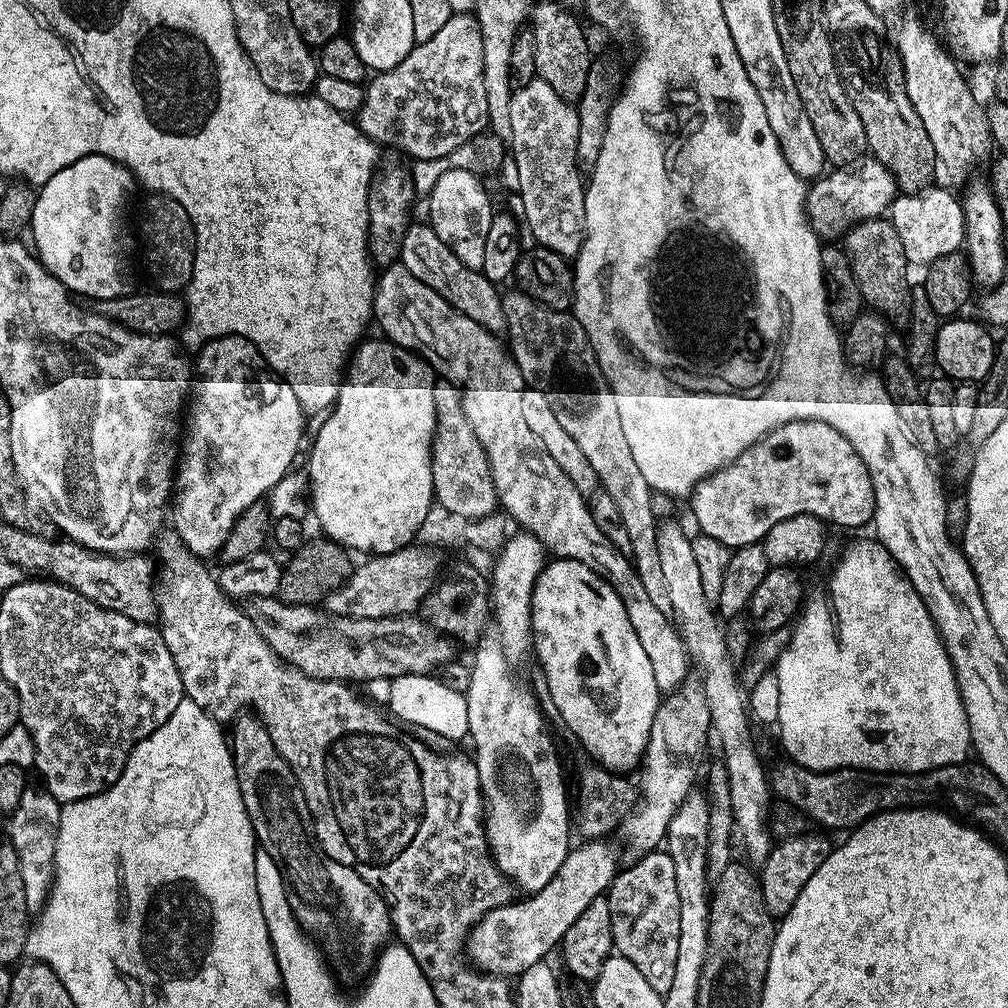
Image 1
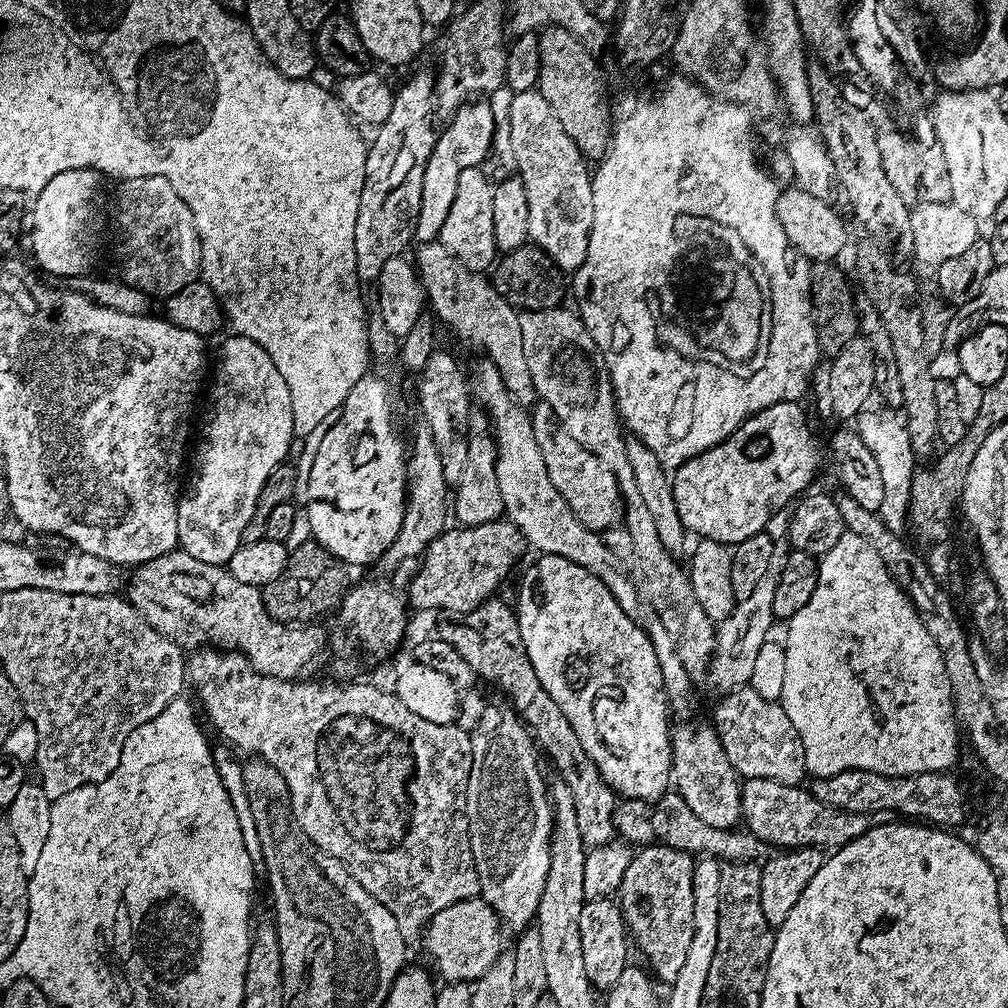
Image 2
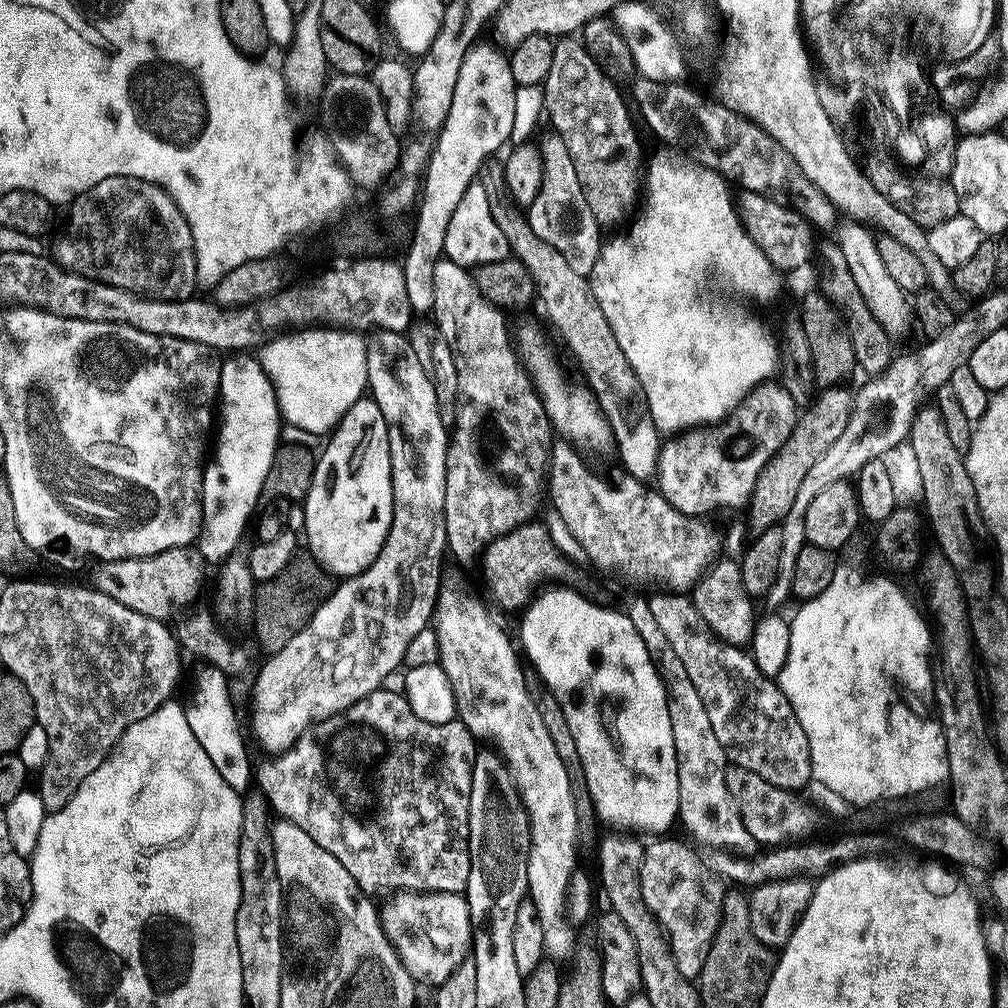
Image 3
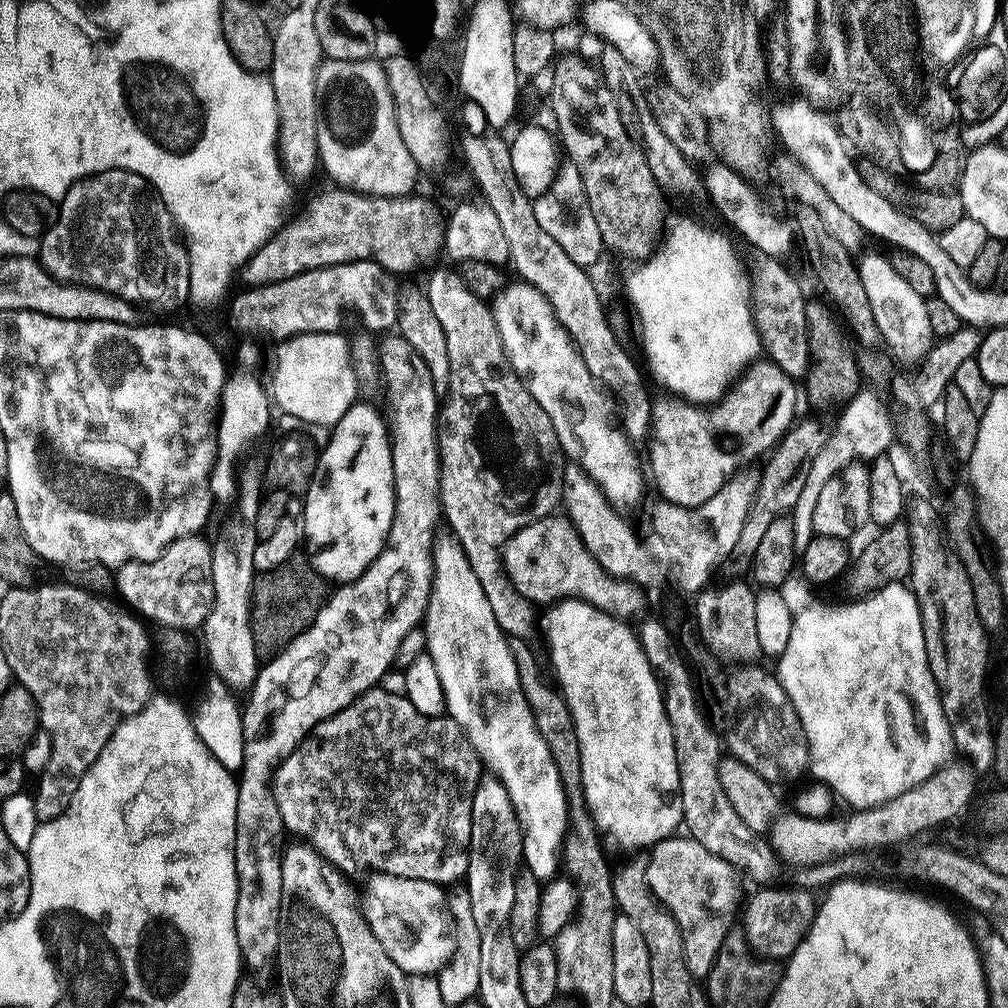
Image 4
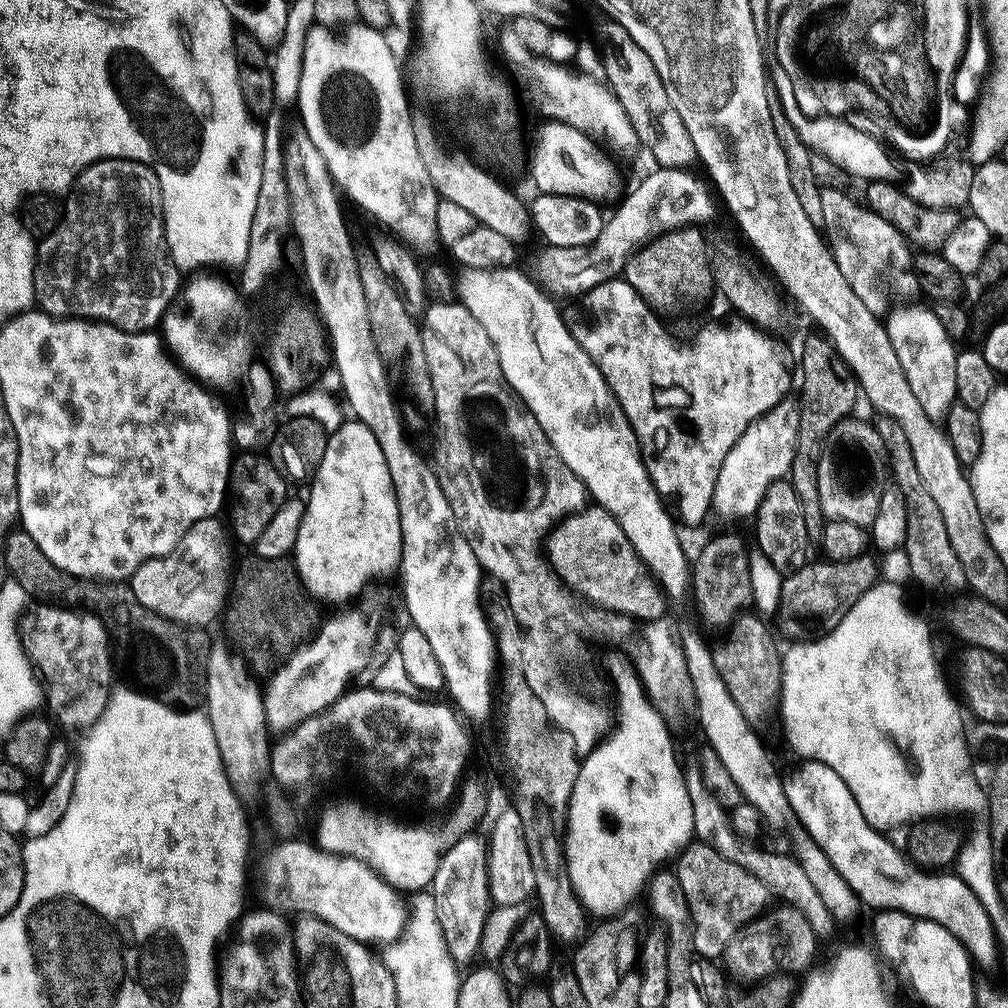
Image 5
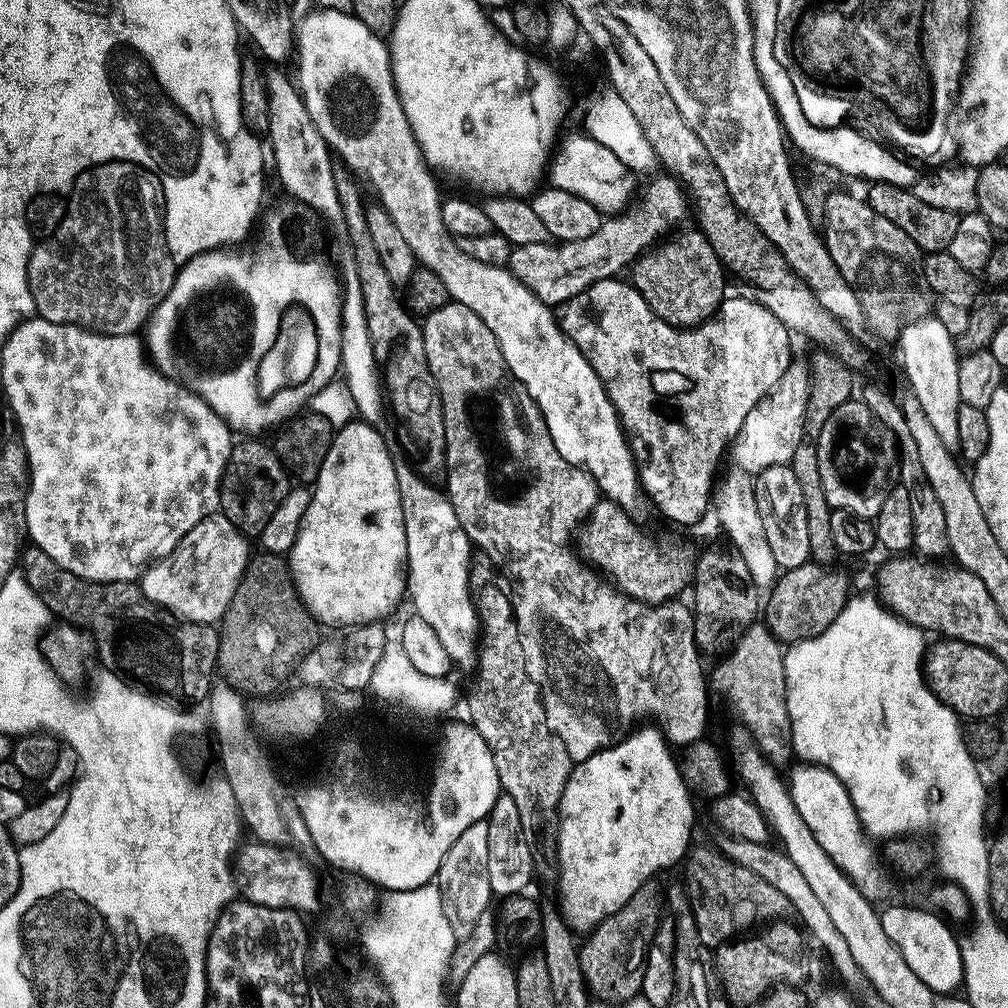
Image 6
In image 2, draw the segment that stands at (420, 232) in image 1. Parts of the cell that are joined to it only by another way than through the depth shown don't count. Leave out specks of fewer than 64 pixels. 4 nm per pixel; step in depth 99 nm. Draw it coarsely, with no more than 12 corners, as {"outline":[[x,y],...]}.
{"outline":[[439,242],[414,267],[435,319],[536,403],[520,312]]}

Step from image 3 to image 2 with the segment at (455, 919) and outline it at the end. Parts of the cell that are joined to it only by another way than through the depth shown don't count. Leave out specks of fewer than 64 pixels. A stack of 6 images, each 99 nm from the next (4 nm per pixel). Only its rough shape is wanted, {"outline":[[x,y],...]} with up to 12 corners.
{"outline":[[473,898],[423,929],[435,975],[475,982],[501,955],[499,916]]}

